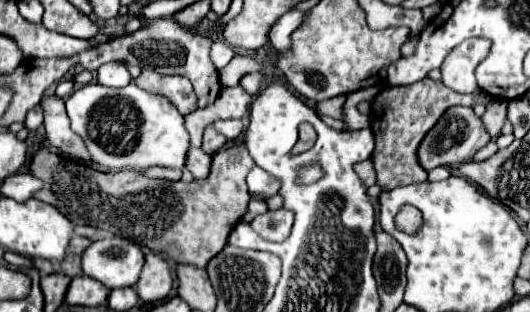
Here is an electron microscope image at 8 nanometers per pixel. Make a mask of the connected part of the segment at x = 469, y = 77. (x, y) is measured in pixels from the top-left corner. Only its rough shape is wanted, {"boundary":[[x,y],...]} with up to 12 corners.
{"boundary":[[470,38],[442,62],[442,82],[460,94],[478,90],[474,68],[490,40]]}

